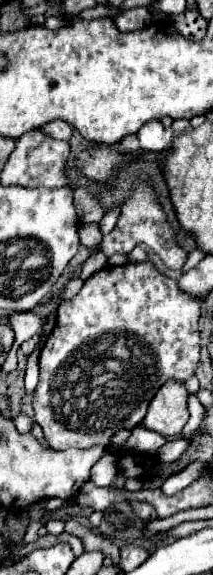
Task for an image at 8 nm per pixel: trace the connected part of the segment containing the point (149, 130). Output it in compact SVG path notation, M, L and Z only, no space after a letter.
M150 120L140 132L138 132L140 148L144 152L168 152L172 150L172 130L164 128L160 120Z

